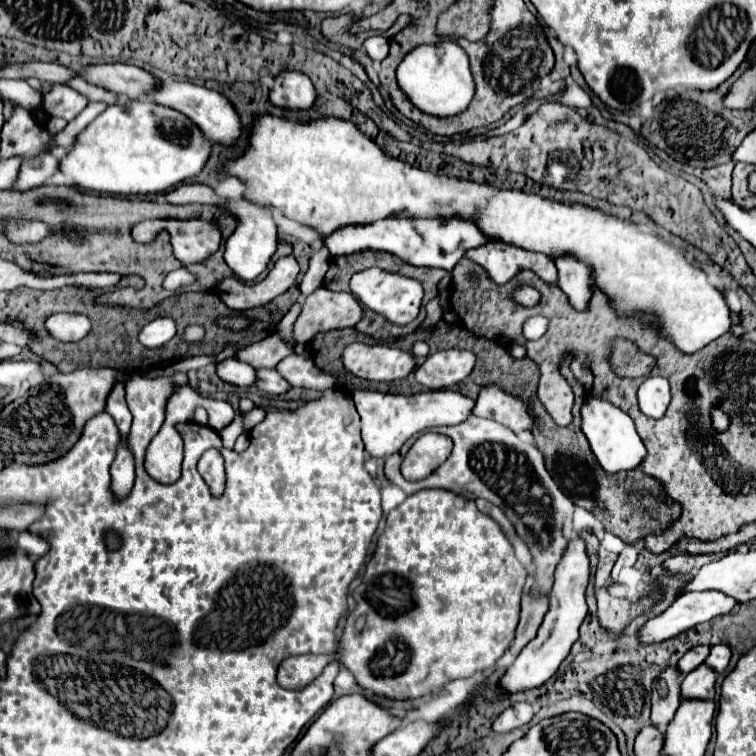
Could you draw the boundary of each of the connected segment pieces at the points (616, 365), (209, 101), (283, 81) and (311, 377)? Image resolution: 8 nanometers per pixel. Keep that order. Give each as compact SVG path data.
M613 339L613 349L609 361L613 363L613 371L619 377L645 377L653 369L653 357L641 353L627 339Z
M167 81L161 85L161 89L157 89L157 93L153 93L153 99L159 105L165 105L165 107L171 107L171 109L177 109L177 111L189 115L189 119L193 123L197 123L201 127L201 131L205 133L205 137L213 143L221 143L225 147L235 147L243 133L243 123L239 119L237 109L219 91L207 89L201 85L193 85L193 83L183 83L183 81Z
M283 71L275 77L275 85L271 89L269 101L279 109L291 111L307 111L313 107L317 99L315 87L305 73Z
M289 355L277 365L277 371L293 385L293 387L303 387L303 389L315 389L315 391L325 391L339 387L337 377L321 371L315 367L313 359L307 355Z

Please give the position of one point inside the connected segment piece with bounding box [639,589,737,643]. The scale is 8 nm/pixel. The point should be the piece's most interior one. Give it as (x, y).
(694, 607)

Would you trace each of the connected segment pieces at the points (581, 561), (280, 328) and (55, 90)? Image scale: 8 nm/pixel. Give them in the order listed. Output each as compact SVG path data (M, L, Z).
M581 539L571 541L569 547L565 549L561 563L557 565L555 585L549 595L549 611L543 617L537 637L523 647L523 651L517 655L517 659L501 679L501 687L507 693L519 693L539 687L555 675L561 661L569 655L571 645L579 639L579 625L587 615L587 603L585 603L587 583L589 583L589 557L585 553L585 543Z
M299 304L293 305L276 326L276 333L287 343L293 342L293 325L301 311Z
M53 85L49 93L43 95L43 111L51 117L63 117L65 121L73 121L85 107L87 97L71 89L69 85Z

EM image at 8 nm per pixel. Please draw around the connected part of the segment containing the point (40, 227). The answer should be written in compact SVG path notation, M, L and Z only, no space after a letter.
M9 221L5 227L5 235L13 243L37 243L37 241L43 241L49 233L51 233L49 225L41 221L23 221L23 223Z

